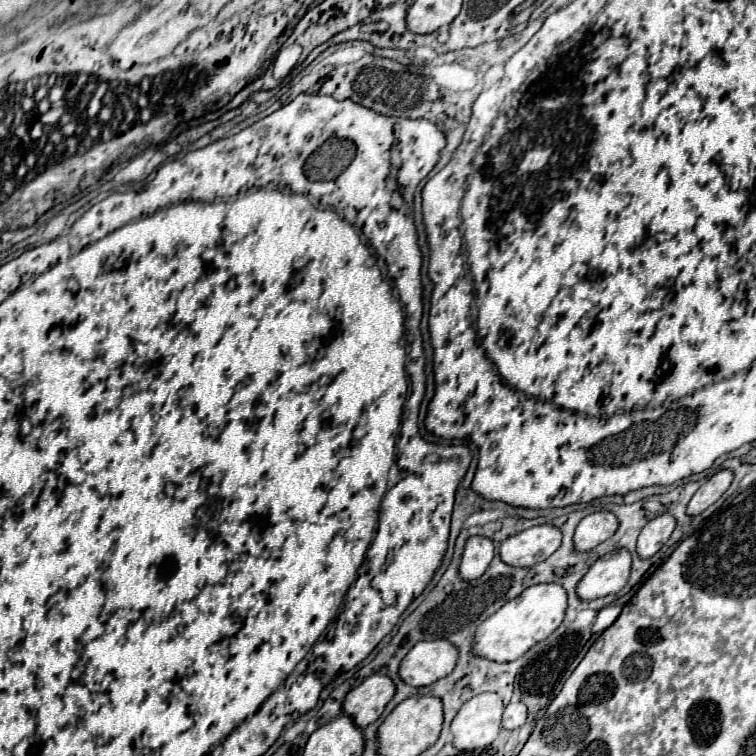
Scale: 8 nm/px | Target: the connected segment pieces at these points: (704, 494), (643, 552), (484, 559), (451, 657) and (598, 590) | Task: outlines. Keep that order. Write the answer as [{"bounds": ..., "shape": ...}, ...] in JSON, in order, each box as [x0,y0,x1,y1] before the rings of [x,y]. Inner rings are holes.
[{"bounds":[687,468,733,516],"shape":[[[723,468],[717,474],[713,474],[691,498],[691,502],[687,506],[687,514],[695,516],[695,514],[701,514],[703,510],[707,510],[713,502],[717,502],[717,498],[721,498],[721,494],[729,488],[731,482],[733,482],[733,472],[729,468]]]},{"bounds":[637,514,677,558],"shape":[[[661,514],[661,516],[653,518],[639,534],[637,554],[641,558],[651,558],[669,540],[675,526],[677,526],[677,520],[673,520],[673,516],[669,516],[669,514]]]},{"bounds":[459,536,495,580],"shape":[[[471,536],[465,544],[463,560],[459,566],[459,574],[463,580],[479,578],[495,556],[495,544],[491,538],[485,536]]]},{"bounds":[399,640,457,686],"shape":[[[449,640],[417,642],[403,658],[399,676],[409,686],[429,686],[453,672],[457,656],[457,646]]]},{"bounds":[577,548,631,600],"shape":[[[627,548],[613,550],[599,558],[577,586],[577,594],[583,600],[595,600],[607,594],[617,594],[625,588],[631,574],[631,554]]]}]

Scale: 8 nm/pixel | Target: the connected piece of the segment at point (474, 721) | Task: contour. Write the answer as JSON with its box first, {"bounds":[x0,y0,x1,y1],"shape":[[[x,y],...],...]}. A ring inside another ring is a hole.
{"bounds":[451,692,503,750],"shape":[[[493,692],[473,696],[463,704],[451,724],[453,746],[459,750],[489,748],[501,730],[503,702]]]}

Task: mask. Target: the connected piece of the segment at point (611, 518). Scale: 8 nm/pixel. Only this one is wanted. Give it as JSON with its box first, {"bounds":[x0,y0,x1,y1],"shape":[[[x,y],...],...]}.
{"bounds":[575,512,619,552],"shape":[[[593,512],[585,516],[575,530],[575,550],[587,552],[615,534],[619,520],[613,512]]]}

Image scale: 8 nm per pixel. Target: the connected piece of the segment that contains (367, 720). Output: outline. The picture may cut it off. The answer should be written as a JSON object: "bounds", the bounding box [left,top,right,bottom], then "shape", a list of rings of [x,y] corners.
{"bounds":[343,674,393,728],"shape":[[[373,674],[347,694],[343,702],[343,712],[349,714],[359,728],[367,728],[383,714],[393,696],[393,680],[385,674]]]}

